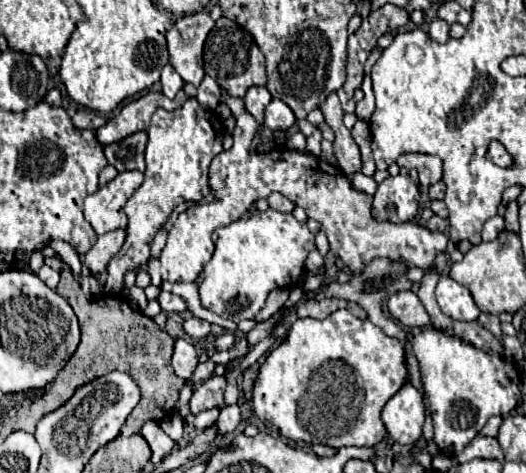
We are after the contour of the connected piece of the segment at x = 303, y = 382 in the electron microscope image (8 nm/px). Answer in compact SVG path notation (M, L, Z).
M337 309L325 319L297 319L287 339L269 353L253 385L253 411L267 425L287 439L323 443L329 447L375 447L387 435L381 421L385 403L405 385L407 365L403 345L385 335L369 319L357 319L347 309Z

